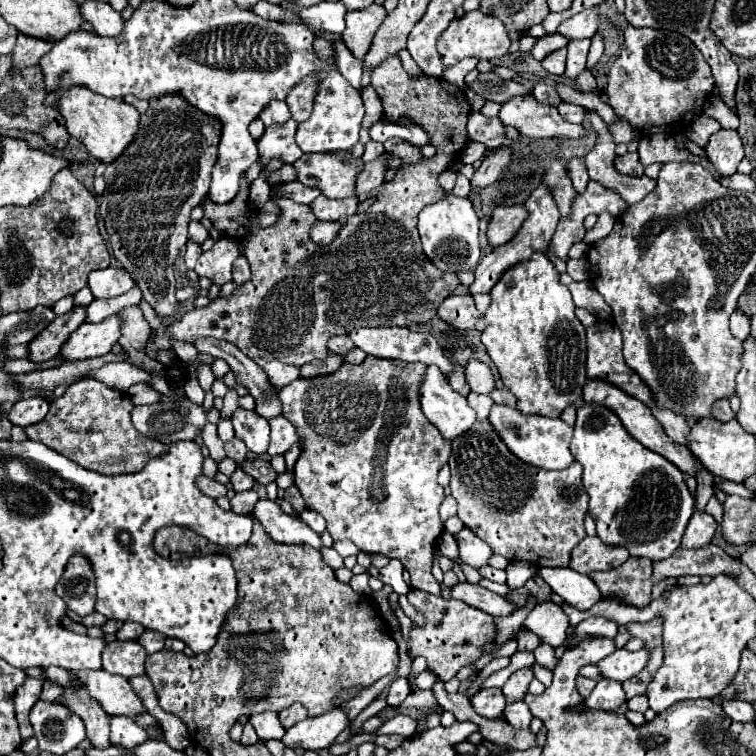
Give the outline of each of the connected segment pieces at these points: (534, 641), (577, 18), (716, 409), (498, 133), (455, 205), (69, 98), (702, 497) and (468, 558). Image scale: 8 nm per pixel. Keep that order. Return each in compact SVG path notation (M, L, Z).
M520 632L517 636L518 651L533 652L541 643L532 632Z
M595 7L595 9L581 11L581 13L573 15L571 19L563 21L563 25L559 25L555 33L563 35L567 41L591 39L597 31L597 23L599 23L599 9Z
M727 399L715 401L713 407L711 407L711 415L713 415L715 419L719 419L719 421L731 421L731 419L735 419L735 413L731 411Z
M471 113L467 121L469 137L483 143L489 151L505 143L505 127L497 117L485 117L483 113Z
M449 193L443 201L437 201L435 205L427 205L427 209L419 213L419 235L425 255L437 269L447 273L459 273L477 267L481 257L479 217L469 199L461 199Z
M67 89L67 91L59 91L59 95L61 95L59 107L63 107L63 117L67 117L69 135L79 139L95 159L103 163L111 163L135 139L139 129L139 113L123 99L109 99L91 93L89 89Z
M701 471L697 477L697 491L695 491L695 509L705 511L707 501L713 497L713 483L715 477L709 471Z
M463 527L463 529L455 535L455 539L457 539L457 543L459 543L461 559L463 559L467 565L471 565L471 567L475 567L475 569L487 565L487 561L489 561L489 557L491 557L493 553L491 553L491 549L487 549L487 543L483 543L469 527Z

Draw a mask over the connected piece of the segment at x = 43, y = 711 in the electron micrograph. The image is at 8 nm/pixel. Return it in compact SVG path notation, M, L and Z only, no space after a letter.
M37 701L29 717L41 751L65 755L85 739L83 721L59 703Z

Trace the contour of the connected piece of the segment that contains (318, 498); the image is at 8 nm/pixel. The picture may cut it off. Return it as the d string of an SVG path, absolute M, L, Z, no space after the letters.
M367 357L361 365L343 363L343 367L327 377L295 379L279 391L283 415L295 425L299 439L305 441L301 457L293 469L309 509L321 513L333 541L351 539L361 551L383 553L399 559L411 575L413 589L439 595L439 583L431 575L435 541L443 533L439 505L443 487L437 485L437 471L447 463L451 443L423 417L419 409L419 381L423 363L405 363L395 359Z

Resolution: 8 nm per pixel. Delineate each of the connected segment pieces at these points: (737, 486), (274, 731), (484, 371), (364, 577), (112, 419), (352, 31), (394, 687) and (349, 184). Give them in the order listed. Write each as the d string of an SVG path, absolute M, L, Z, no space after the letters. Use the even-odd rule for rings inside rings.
M719 481L715 483L717 489L723 489L727 495L741 495L741 497L751 497L751 491L747 491L741 483L733 483L733 481Z
M271 711L251 715L251 717L249 717L249 723L253 725L253 729L255 729L255 733L257 733L257 737L259 737L261 741L281 739L283 733L285 733L283 725L279 723L277 713L271 713Z
M471 359L467 363L465 375L467 375L467 383L469 383L471 391L475 391L475 393L491 393L495 389L491 369L485 363L477 361L477 359Z
M365 572L359 575L353 575L349 584L351 585L354 591L369 595L372 593L369 587L369 579L369 573Z
M97 379L77 381L67 387L63 397L51 403L45 419L27 427L25 433L27 439L47 445L89 471L97 471L101 475L137 473L147 465L147 461L167 453L167 445L141 437L131 425L131 409L133 403L127 393L111 389Z
M377 3L367 9L347 13L347 29L343 31L343 41L357 59L363 59L367 55L367 49L371 47L371 41L385 15L387 13L383 5Z
M399 677L391 683L389 687L389 693L387 693L387 703L389 707L397 707L403 703L403 699L411 693L411 687L409 687L409 681L405 677Z
M309 153L293 163L297 181L317 187L325 197L341 199L355 195L355 177L363 169L361 159L347 153Z

